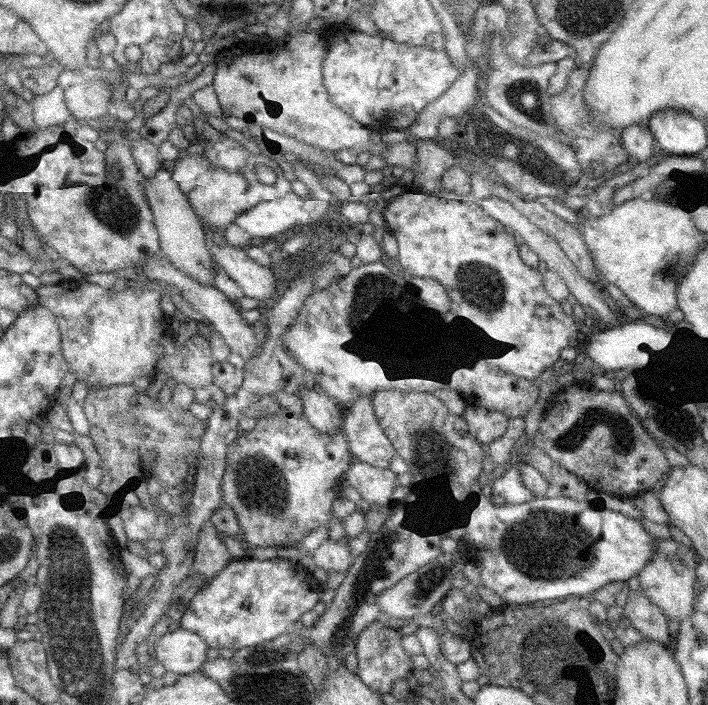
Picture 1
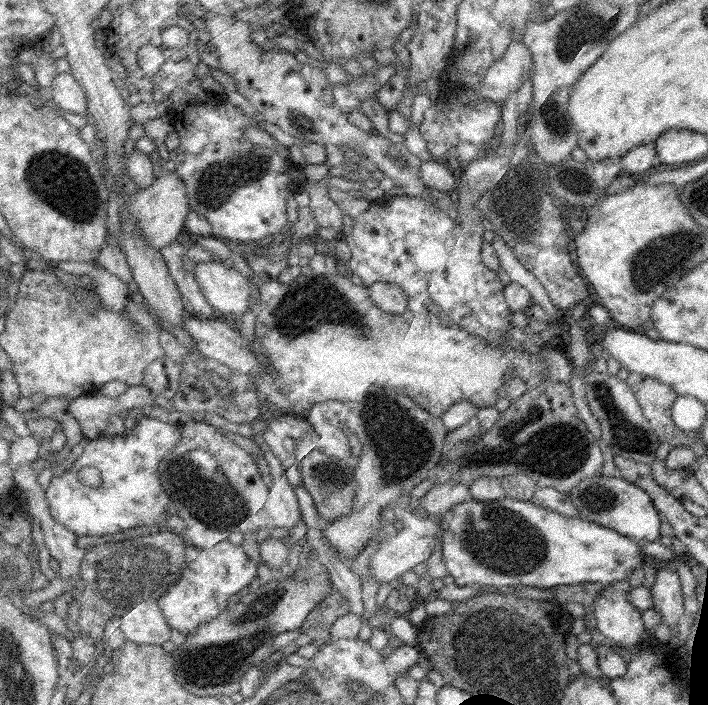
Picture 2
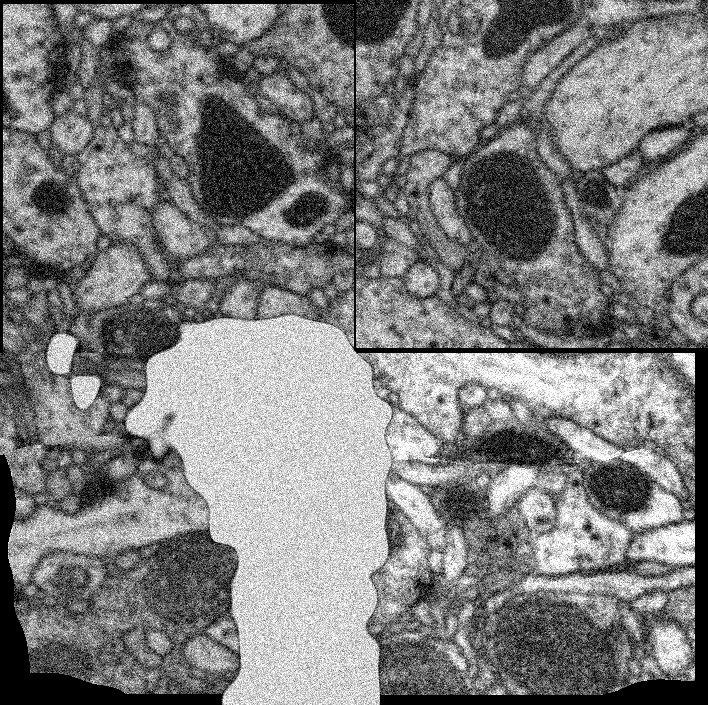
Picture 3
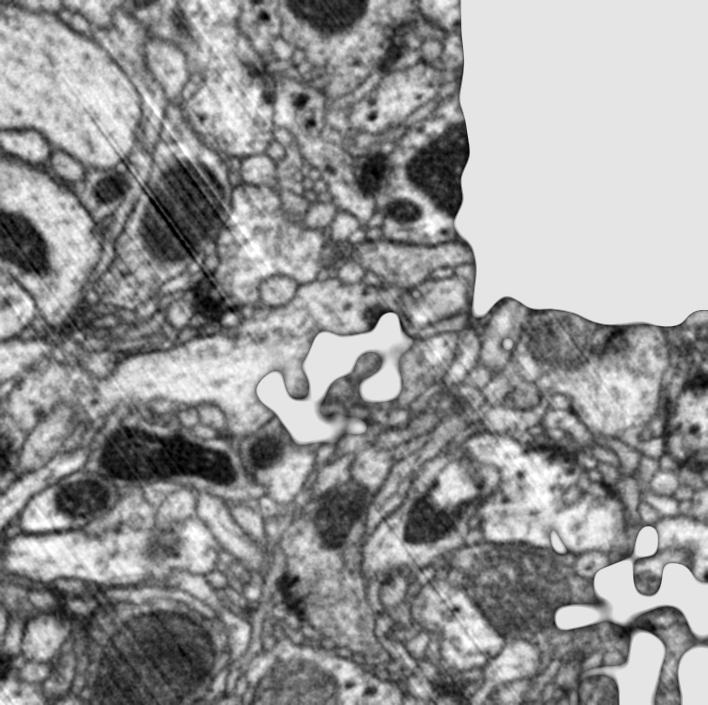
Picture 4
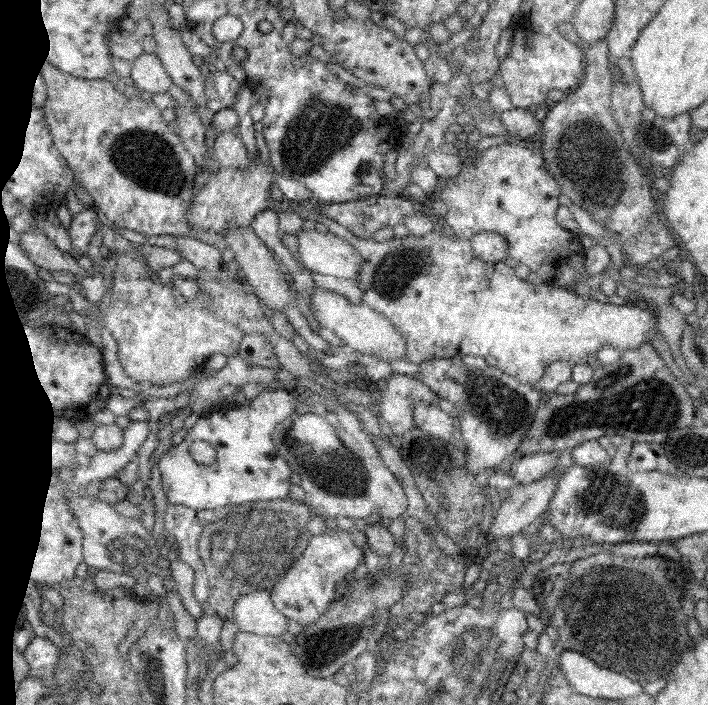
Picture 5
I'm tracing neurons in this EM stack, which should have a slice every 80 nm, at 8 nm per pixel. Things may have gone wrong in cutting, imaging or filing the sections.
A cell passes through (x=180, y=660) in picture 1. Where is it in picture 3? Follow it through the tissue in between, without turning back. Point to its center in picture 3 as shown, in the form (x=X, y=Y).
(x=202, y=652)

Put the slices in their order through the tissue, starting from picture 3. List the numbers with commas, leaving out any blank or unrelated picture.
3, 4, 5, 2, 1

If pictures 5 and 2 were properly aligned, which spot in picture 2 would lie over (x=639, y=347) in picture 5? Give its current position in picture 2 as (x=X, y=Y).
(x=548, y=391)

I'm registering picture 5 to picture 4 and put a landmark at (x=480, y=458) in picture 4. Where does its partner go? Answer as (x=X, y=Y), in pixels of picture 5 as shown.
(x=293, y=415)

